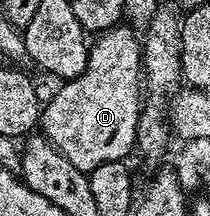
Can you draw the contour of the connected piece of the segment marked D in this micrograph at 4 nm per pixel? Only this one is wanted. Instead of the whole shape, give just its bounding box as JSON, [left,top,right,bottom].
[40,26,143,174]

